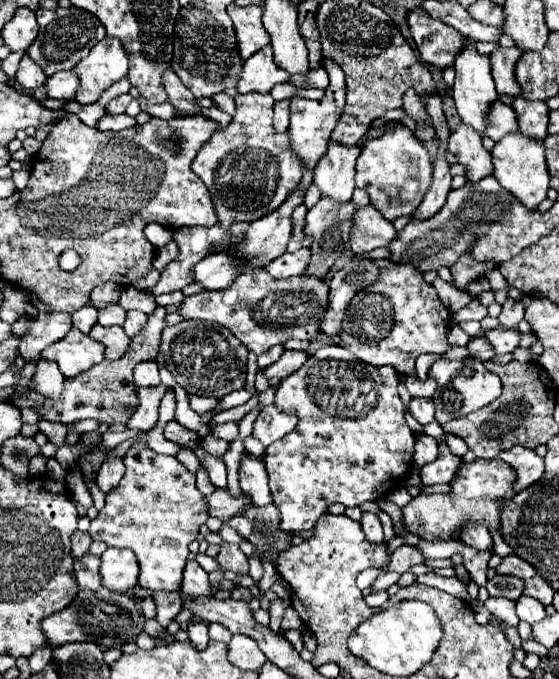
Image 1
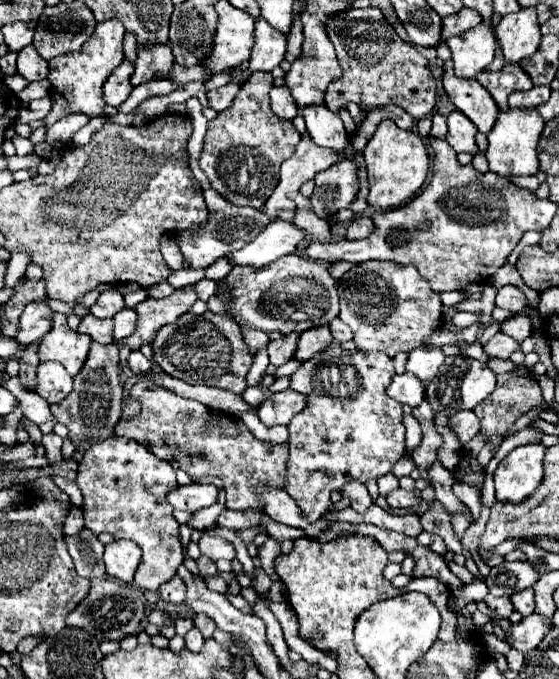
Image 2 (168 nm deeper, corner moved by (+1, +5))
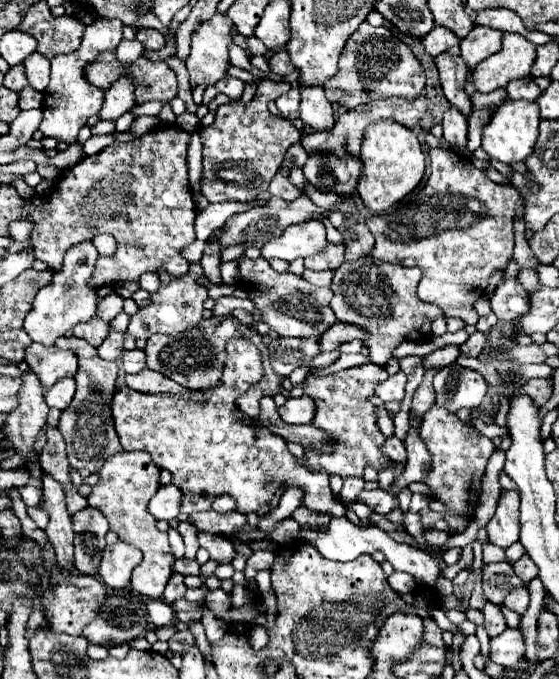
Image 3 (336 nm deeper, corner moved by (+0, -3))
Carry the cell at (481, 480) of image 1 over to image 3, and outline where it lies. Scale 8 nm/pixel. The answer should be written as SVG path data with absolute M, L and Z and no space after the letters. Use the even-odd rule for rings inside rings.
M364 488L358 494L358 502L366 504L368 508L372 508L378 514L388 514L392 510L392 506L394 506L394 500L396 500L396 496L384 492L384 490L366 490Z

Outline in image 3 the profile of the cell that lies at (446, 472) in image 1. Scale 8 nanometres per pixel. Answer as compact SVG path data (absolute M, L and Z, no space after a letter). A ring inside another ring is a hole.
M426 370L422 384L416 388L414 392L414 400L412 400L412 408L418 410L418 416L422 418L424 412L434 404L434 388L432 388L432 378L436 376L438 370Z

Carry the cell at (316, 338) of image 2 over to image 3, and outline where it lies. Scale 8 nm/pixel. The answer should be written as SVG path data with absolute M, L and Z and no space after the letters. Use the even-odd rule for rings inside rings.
M338 320L334 326L330 326L330 330L326 330L326 334L322 334L320 342L322 342L322 350L330 352L330 350L336 350L340 344L350 342L354 338L366 340L368 338L368 330L364 330L362 326Z

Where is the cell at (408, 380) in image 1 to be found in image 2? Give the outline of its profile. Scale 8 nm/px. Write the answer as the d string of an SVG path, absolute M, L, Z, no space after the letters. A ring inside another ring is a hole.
M419 346L408 354L407 372L417 376L421 382L431 382L437 376L441 362L445 360L441 348L437 346Z

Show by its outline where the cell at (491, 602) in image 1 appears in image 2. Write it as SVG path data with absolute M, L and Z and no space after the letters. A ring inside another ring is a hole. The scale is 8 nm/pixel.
M487 594L487 596L485 596L485 604L487 604L491 610L495 610L501 618L509 618L511 612L513 612L513 604L511 604L511 600L505 598L505 596L497 598L497 596L493 596L493 594Z

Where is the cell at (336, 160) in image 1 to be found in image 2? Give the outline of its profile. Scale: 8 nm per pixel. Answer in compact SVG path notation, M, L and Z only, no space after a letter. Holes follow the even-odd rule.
M321 104L303 110L303 118L307 124L307 134L317 146L331 150L333 156L337 156L339 160L345 158L349 146L349 132L345 130L337 114L333 114L327 106Z

